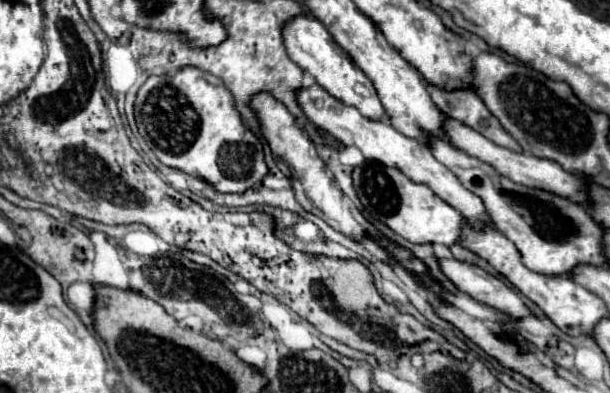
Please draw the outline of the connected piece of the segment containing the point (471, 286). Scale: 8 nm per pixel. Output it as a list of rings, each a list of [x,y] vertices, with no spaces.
[[[439,257],[439,267],[455,283],[455,287],[473,299],[491,305],[503,313],[509,313],[513,317],[527,317],[531,311],[525,307],[521,297],[507,287],[501,279],[487,273],[485,269],[477,265],[469,265],[465,261],[459,261],[455,257]]]

